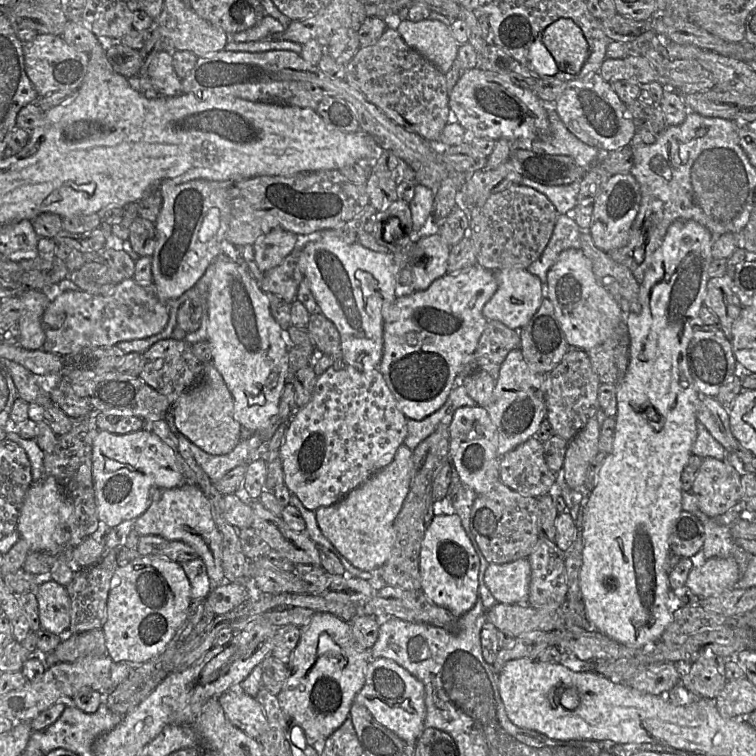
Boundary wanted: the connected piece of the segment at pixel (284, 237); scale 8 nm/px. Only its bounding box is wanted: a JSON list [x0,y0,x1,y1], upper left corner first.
[254,230,298,273]

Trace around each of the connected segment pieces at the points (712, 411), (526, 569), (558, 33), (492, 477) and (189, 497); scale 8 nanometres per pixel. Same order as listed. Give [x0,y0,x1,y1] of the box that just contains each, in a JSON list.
[[697,397,740,452],[484,558,531,604],[541,18,588,73],[449,405,501,495],[113,482,226,589]]

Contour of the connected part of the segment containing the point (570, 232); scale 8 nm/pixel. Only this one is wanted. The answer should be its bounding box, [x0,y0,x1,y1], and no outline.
[527,214,581,297]

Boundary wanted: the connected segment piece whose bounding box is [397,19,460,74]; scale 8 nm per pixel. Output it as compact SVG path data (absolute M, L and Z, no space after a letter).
M425 19L419 22L401 21L397 32L404 42L446 74L457 58L460 44L451 28L441 21Z

